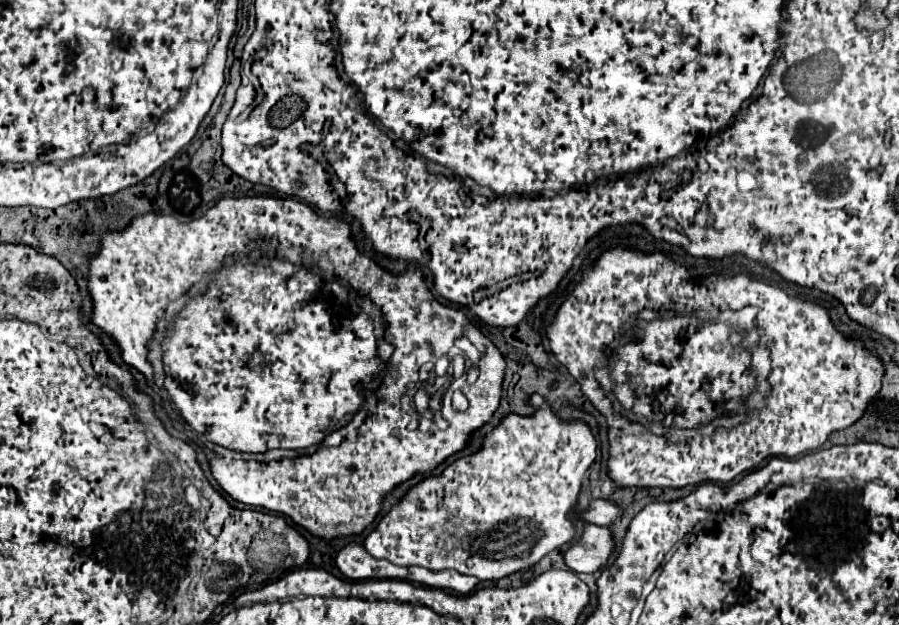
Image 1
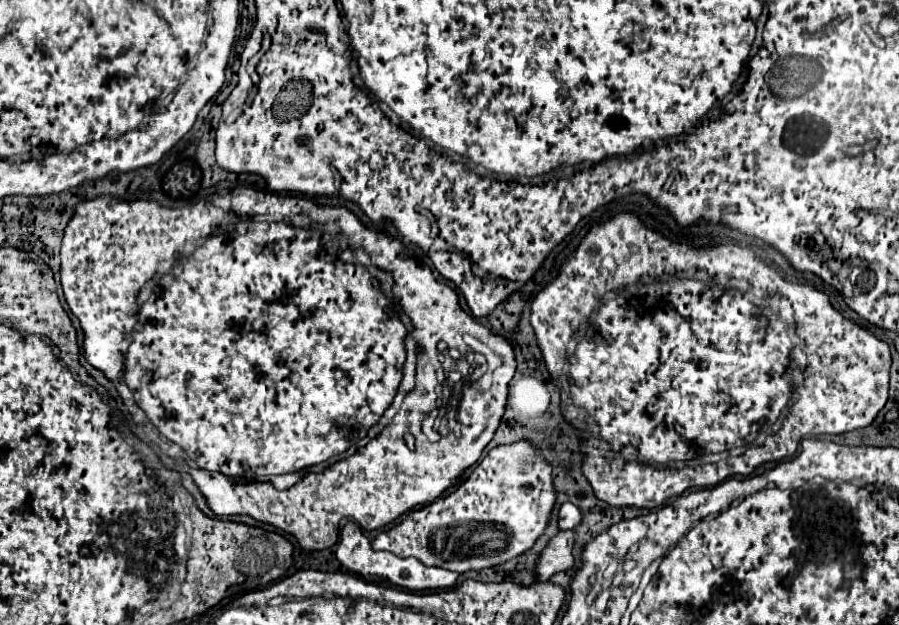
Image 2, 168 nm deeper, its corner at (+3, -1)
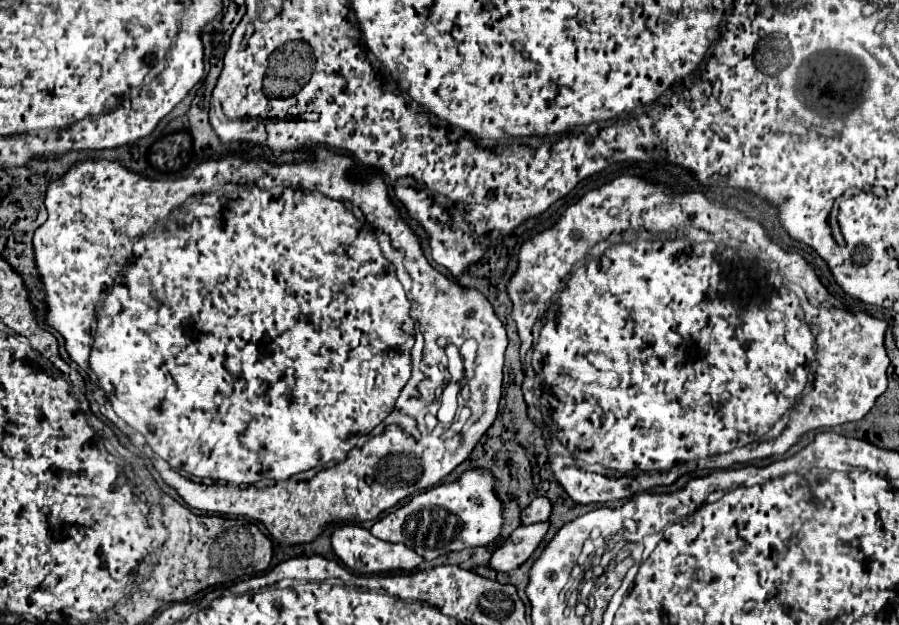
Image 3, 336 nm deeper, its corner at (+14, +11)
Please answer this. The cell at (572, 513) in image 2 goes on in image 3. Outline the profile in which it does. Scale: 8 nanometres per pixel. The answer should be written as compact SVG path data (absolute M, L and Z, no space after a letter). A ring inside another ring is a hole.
M534 498L532 504L522 512L522 524L534 524L534 522L546 522L552 514L552 504L548 498Z

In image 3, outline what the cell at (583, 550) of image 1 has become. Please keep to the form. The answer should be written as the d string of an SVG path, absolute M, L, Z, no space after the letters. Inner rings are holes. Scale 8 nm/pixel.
M540 522L540 524L528 524L528 526L520 526L516 528L508 542L504 542L492 556L490 566L498 572L512 572L518 566L522 566L532 554L534 550L540 546L542 538L548 532L548 522Z

